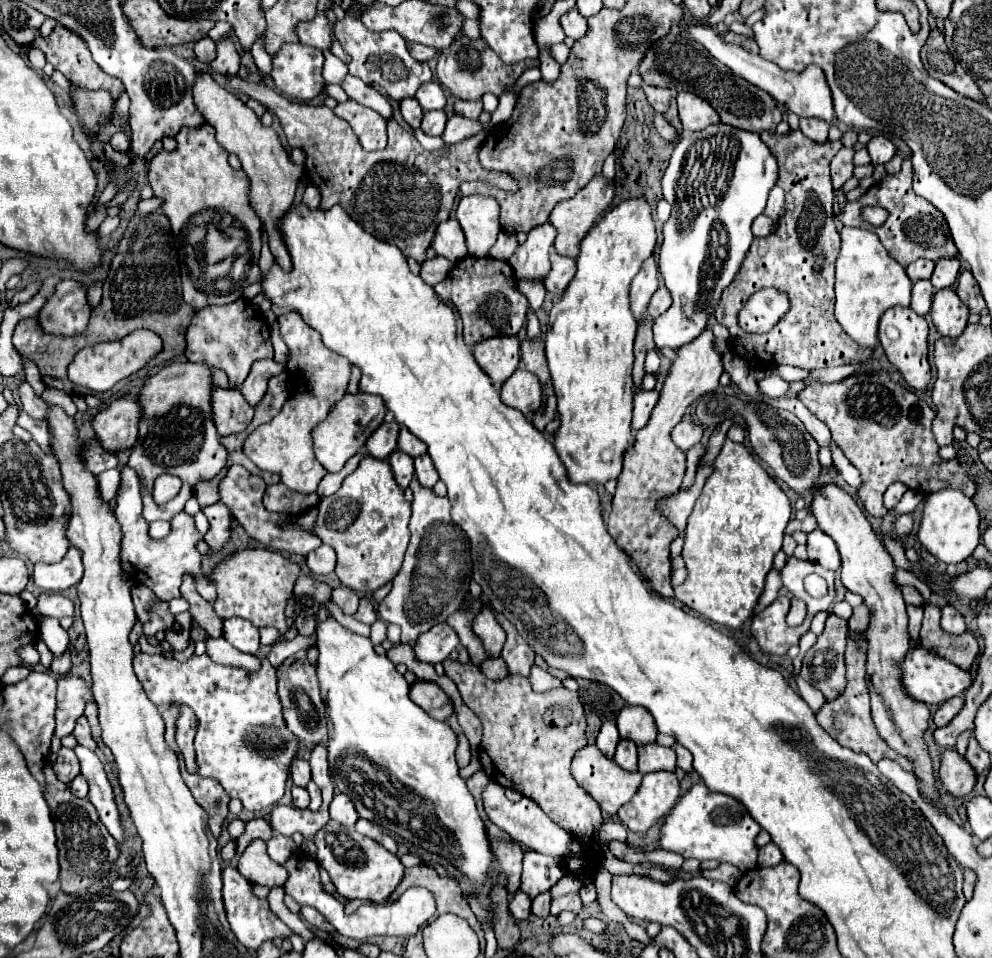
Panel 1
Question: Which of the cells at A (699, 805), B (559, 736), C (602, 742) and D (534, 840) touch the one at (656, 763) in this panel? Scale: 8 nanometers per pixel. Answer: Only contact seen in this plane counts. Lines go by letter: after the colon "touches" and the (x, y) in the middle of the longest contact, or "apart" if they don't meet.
A: apart
B: apart
C: apart
D: apart

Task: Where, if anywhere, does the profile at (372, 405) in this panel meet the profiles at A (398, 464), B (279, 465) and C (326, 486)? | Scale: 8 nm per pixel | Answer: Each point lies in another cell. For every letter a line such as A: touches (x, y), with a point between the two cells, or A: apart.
A: apart
B: touches (314, 431)
C: touches (345, 463)

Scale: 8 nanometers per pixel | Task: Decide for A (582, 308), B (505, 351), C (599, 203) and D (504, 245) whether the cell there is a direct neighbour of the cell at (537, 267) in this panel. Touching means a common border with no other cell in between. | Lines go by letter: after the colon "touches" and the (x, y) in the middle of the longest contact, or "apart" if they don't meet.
A: apart
B: apart
C: touches (556, 233)
D: touches (513, 253)

